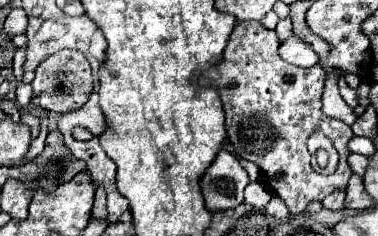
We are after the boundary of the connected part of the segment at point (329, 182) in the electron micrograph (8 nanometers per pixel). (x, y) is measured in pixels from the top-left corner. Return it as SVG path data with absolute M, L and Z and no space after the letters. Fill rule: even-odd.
M245 21L239 23L225 47L223 59L219 65L211 67L201 75L201 85L211 85L219 91L223 109L225 109L225 127L227 127L227 137L235 149L235 153L241 159L253 161L261 167L261 171L267 175L269 187L273 189L275 195L279 195L285 205L289 207L291 215L299 215L305 211L305 207L311 201L323 201L333 191L345 191L347 181L351 177L351 167L347 165L347 157L351 155L349 141L353 137L353 131L349 125L343 125L342 121L335 121L329 117L323 117L321 113L321 93L323 93L323 81L325 81L325 71L319 65L313 65L311 69L295 67L287 61L283 61L277 53L279 49L279 39L273 31L261 27L259 21ZM321 127L321 131L333 141L333 145L339 151L339 169L333 175L321 175L311 169L311 159L307 151L307 139L313 129Z

